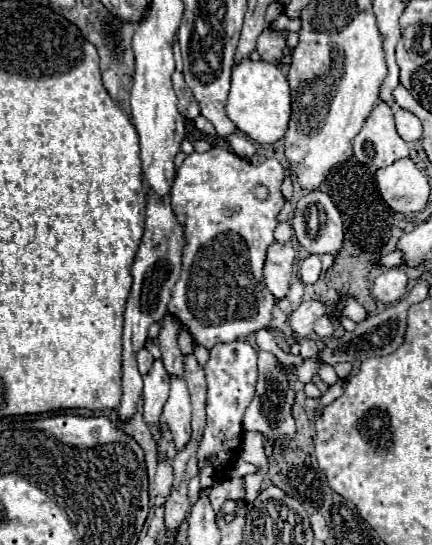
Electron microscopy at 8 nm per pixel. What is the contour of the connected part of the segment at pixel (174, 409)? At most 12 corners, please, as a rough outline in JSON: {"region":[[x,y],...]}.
{"region":[[172,377],[162,419],[172,431],[176,451],[190,441],[186,381]]}

